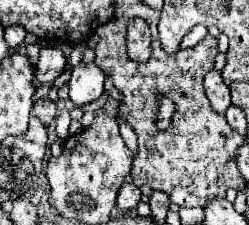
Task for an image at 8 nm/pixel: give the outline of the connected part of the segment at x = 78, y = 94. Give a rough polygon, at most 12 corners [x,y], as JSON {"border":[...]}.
{"border":[[95,62],[71,70],[69,98],[75,106],[103,94],[105,74]]}

